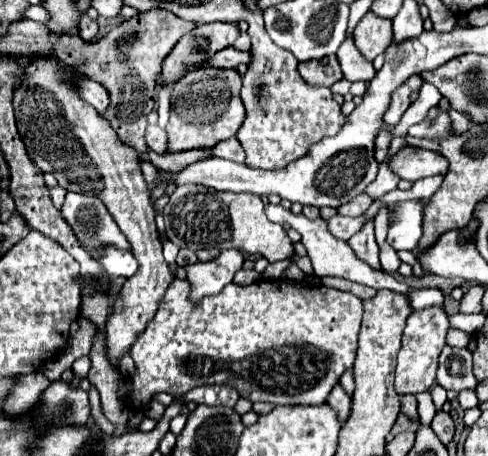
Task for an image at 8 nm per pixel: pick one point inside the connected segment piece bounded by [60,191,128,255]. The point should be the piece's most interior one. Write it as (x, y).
(92, 224)

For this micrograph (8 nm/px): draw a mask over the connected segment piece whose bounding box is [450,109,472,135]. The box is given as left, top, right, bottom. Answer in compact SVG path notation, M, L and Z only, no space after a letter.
M452 109L450 113L452 113L452 129L456 129L458 135L464 133L464 131L468 131L468 127L472 125L470 117L464 115L464 113L458 113L458 111L454 111L454 109Z

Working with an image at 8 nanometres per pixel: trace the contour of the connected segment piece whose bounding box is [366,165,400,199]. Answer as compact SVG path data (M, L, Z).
M380 165L380 169L378 169L378 177L372 181L372 185L368 185L366 193L368 193L370 199L378 199L378 197L382 197L384 193L396 189L398 181L400 181L400 179L394 177L394 173L392 173L386 165Z

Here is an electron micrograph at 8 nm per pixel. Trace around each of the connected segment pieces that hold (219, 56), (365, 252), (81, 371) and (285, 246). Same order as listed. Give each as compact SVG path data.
M234 47L222 49L220 53L216 53L216 57L212 57L212 61L208 61L208 65L202 67L220 67L220 69L232 69L238 67L240 63L248 65L252 61L252 53L250 51L238 51Z
M366 221L362 225L362 229L348 239L348 245L356 251L356 255L362 261L368 261L372 267L380 269L380 261L378 261L380 249L378 249L378 243L374 239L374 221Z
M80 357L76 359L72 365L74 372L74 378L72 380L72 385L76 385L76 388L79 388L80 379L82 377L87 377L88 369L90 369L90 359L88 357Z
M180 185L162 211L166 235L180 249L238 249L246 255L266 257L270 263L294 255L292 241L282 225L266 217L260 197L248 193L218 193L202 185Z

